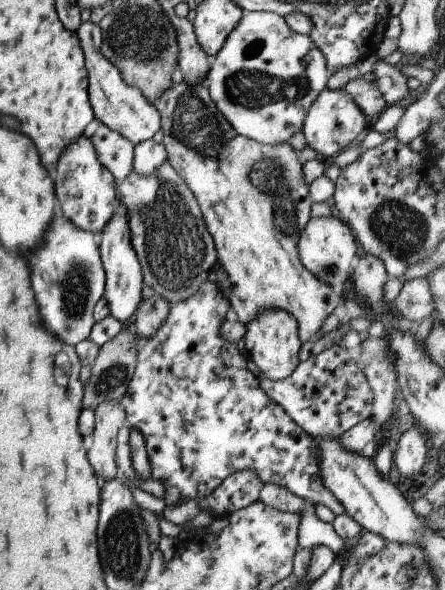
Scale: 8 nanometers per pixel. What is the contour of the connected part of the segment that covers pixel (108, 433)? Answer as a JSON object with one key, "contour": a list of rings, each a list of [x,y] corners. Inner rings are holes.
{"contour":[[[120,400],[101,402],[94,410],[95,426],[88,439],[87,458],[101,483],[119,477],[115,460],[119,429],[127,424]]]}

